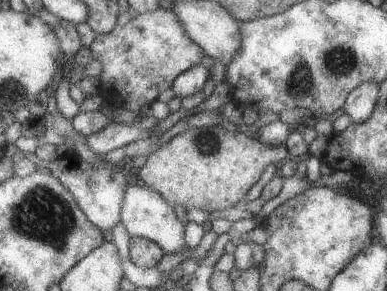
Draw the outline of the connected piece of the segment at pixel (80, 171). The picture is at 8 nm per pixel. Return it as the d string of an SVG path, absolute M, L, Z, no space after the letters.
M64 153L56 159L46 163L49 171L62 185L70 190L80 209L86 214L88 221L110 234L113 227L121 223L121 209L125 200L125 193L129 186L124 173L116 171L116 164L105 160L105 155L93 164L82 160L76 153Z

